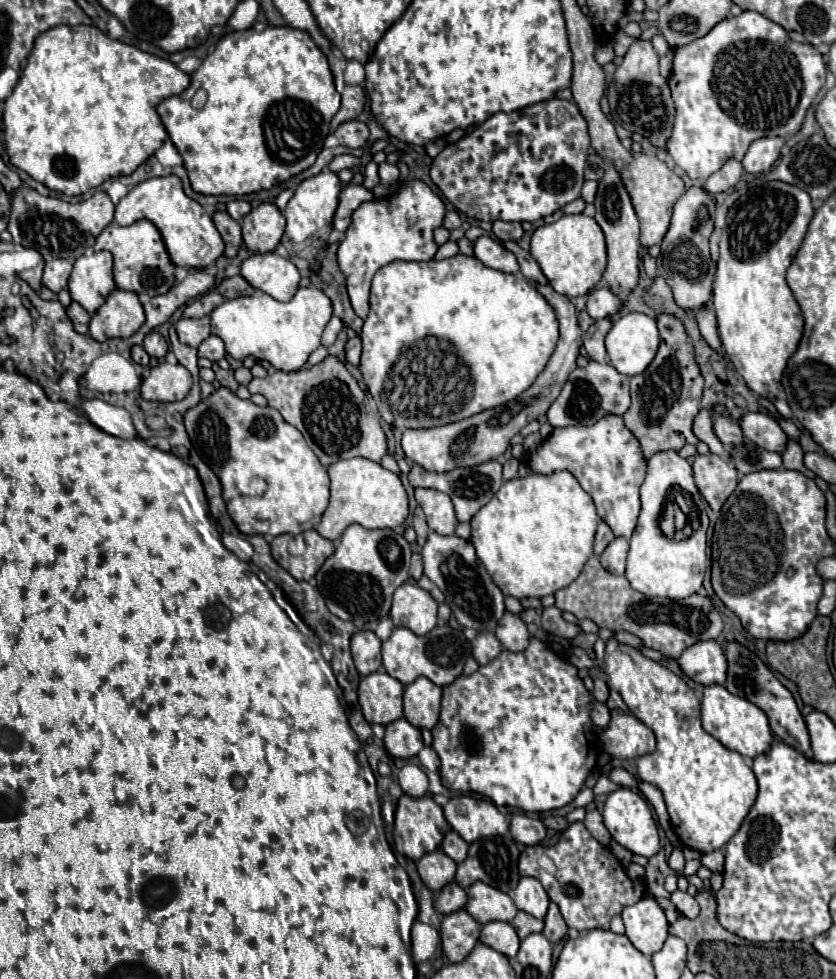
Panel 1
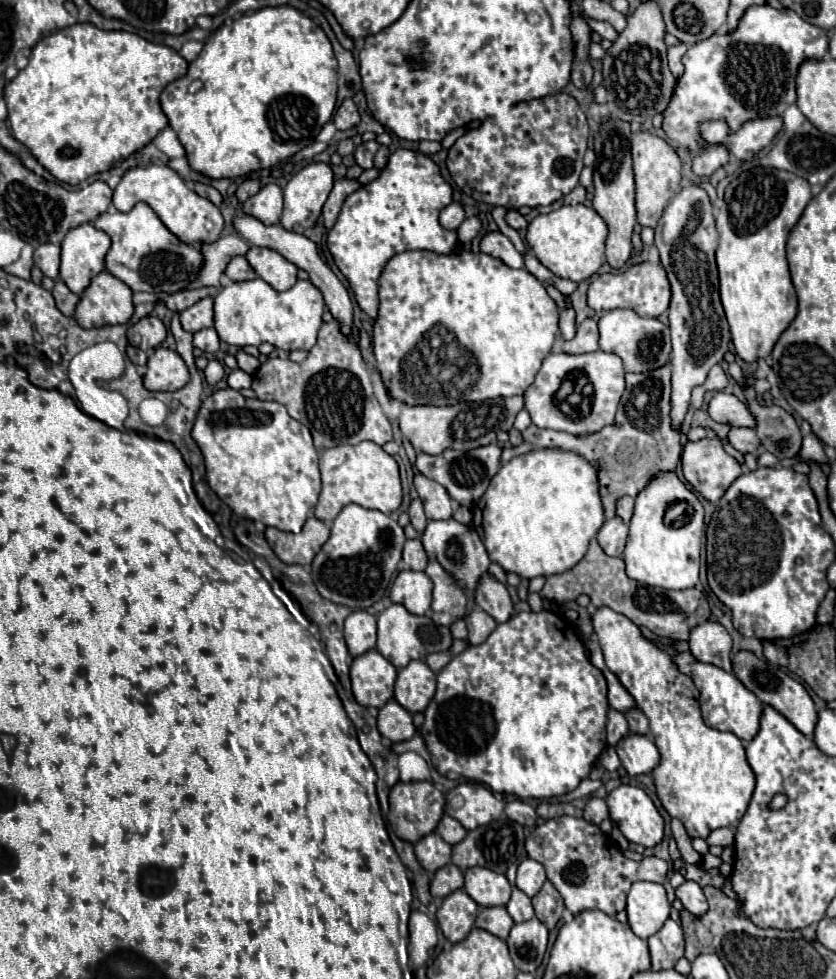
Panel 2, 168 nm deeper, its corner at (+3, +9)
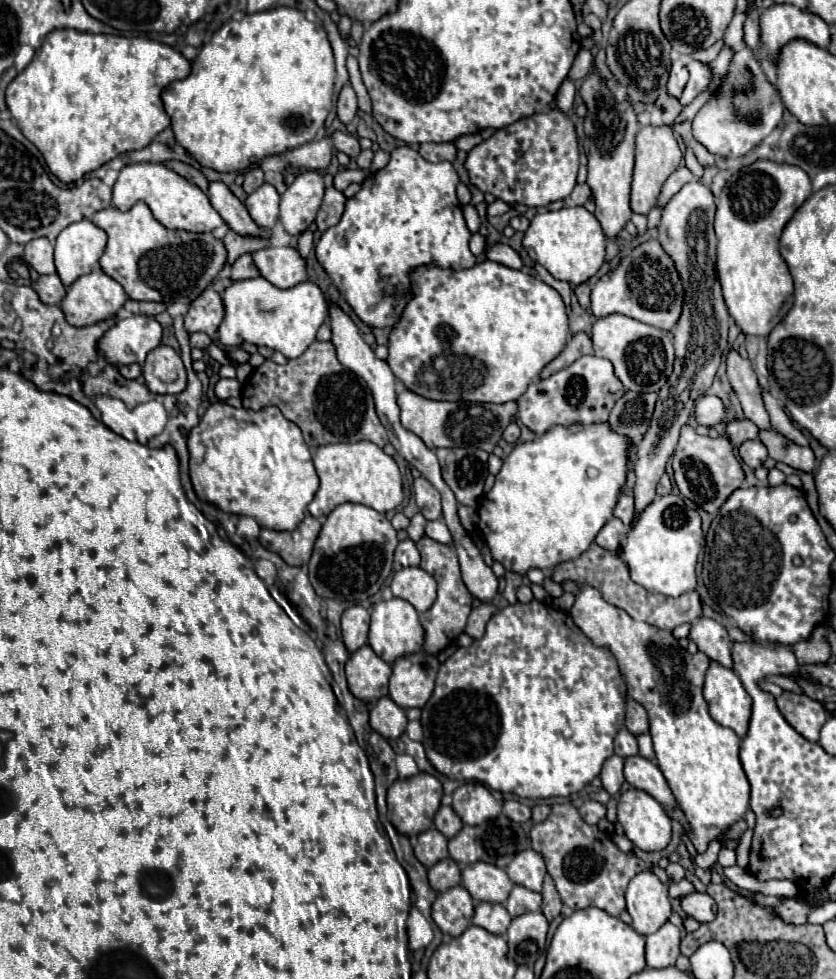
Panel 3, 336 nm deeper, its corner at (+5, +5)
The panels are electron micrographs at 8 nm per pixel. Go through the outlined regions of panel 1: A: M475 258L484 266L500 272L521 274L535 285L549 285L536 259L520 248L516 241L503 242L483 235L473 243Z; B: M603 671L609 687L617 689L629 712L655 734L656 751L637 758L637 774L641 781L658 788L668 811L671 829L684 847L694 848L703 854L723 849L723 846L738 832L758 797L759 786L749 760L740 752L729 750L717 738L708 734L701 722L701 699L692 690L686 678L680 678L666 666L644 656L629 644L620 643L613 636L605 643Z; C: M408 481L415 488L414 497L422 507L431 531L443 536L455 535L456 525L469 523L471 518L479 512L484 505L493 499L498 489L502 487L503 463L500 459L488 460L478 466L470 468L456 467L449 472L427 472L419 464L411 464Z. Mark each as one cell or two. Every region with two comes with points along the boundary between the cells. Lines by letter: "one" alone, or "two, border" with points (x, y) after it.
A: two, border (503, 243), (516, 258), (519, 265), (519, 273)
B: one
C: two, border (415, 489), (418, 486), (438, 489), (445, 493), (451, 500), (455, 517), (459, 522)

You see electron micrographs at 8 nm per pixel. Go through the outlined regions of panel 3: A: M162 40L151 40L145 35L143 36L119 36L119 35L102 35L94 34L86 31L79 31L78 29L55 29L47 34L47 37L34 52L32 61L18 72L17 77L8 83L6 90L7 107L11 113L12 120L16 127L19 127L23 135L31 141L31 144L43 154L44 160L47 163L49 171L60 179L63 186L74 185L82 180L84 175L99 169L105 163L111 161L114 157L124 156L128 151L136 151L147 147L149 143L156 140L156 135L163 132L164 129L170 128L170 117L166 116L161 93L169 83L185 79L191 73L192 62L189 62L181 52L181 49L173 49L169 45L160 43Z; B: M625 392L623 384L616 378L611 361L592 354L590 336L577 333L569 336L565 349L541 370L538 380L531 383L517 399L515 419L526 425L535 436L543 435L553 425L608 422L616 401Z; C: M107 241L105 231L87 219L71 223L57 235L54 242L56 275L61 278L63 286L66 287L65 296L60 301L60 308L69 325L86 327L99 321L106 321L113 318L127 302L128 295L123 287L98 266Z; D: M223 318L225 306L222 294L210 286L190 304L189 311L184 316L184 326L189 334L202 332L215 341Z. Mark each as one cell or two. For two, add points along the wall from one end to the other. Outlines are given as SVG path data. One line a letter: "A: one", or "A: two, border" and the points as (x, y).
A: one
B: two, border (591, 354), (583, 354), (557, 372), (545, 378), (539, 378)
C: two, border (97, 266), (87, 274), (76, 278), (66, 288)
D: one

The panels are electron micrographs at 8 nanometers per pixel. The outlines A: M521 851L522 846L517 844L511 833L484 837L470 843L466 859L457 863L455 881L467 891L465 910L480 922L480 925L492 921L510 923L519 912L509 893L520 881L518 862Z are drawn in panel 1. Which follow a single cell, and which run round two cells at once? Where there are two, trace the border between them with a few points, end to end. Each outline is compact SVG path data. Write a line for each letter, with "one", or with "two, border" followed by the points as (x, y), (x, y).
A: two, border (466, 889), (472, 883), (479, 880), (508, 893)

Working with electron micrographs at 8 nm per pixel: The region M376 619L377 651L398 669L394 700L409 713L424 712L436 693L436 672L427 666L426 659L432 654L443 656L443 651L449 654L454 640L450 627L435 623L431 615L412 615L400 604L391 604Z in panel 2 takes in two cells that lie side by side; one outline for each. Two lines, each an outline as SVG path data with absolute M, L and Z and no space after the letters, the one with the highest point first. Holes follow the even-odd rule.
M391 604L379 615L377 619L377 644L376 648L385 659L392 663L395 669L404 669L411 661L426 661L429 655L449 654L453 646L453 635L450 627L435 623L431 615L412 615L404 605Z
M411 661L397 672L394 700L409 713L421 713L436 693L436 672L426 661Z

